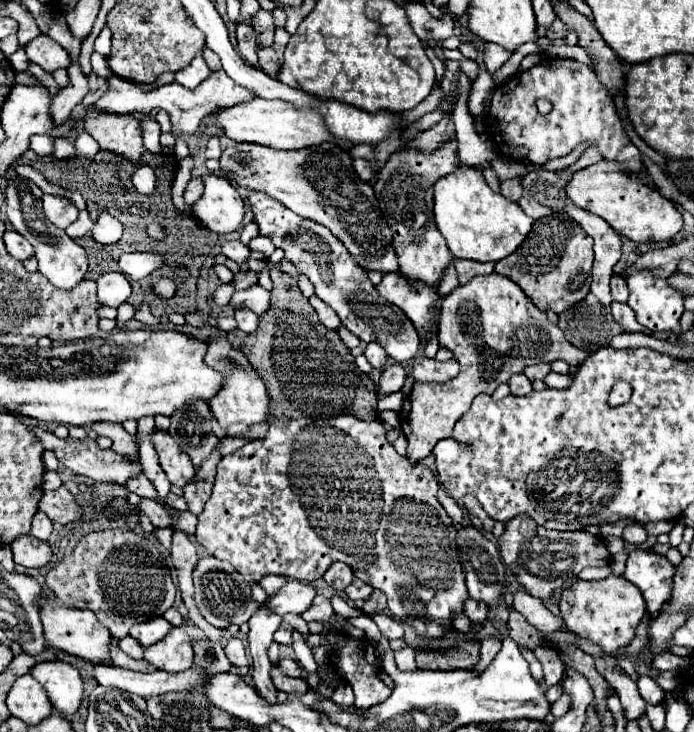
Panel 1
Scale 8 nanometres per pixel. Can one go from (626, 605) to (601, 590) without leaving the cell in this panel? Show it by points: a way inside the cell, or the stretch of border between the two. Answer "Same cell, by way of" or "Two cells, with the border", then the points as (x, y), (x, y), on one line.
Same cell, by way of (612, 605)

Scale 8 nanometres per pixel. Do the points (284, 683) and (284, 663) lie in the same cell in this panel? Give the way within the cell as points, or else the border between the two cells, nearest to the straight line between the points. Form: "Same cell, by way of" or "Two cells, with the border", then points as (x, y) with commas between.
Two cells, with the border (278, 664), (279, 668), (283, 671), (283, 674), (286, 674), (291, 678), (305, 678)

